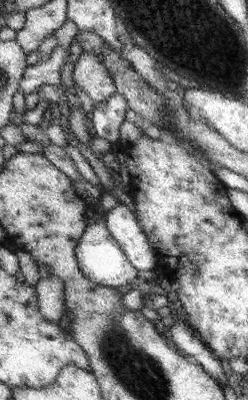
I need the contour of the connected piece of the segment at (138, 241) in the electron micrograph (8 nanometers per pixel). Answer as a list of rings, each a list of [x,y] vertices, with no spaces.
[[[120,203],[107,212],[104,219],[109,233],[119,243],[121,250],[137,270],[153,271],[159,268],[155,256],[156,250],[151,248],[151,243],[134,212]]]

